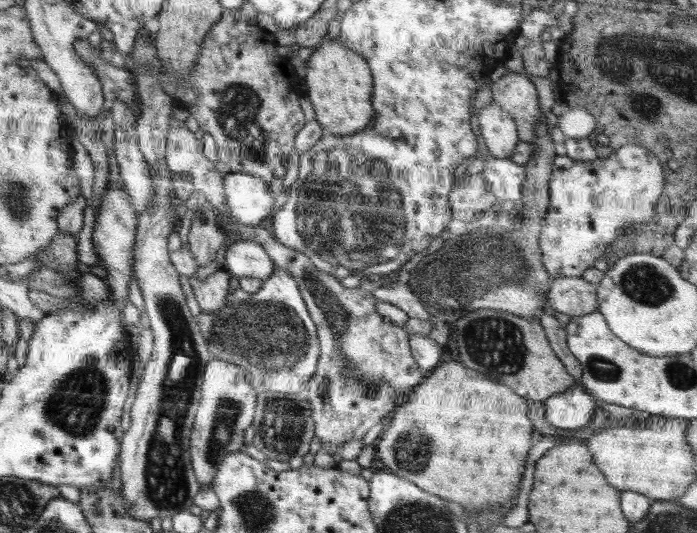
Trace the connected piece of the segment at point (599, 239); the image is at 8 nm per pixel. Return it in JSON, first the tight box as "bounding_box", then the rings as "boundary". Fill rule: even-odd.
{"bounding_box":[539,146,664,279],"boundary":[[[622,146],[616,154],[606,160],[592,162],[576,162],[568,155],[557,155],[552,161],[551,177],[548,182],[549,206],[544,216],[544,226],[540,230],[539,246],[543,266],[547,268],[550,277],[554,279],[566,277],[582,277],[594,262],[603,257],[605,248],[618,237],[620,230],[630,227],[640,227],[648,223],[656,213],[656,201],[664,189],[664,178],[660,164],[652,152],[646,152],[642,146]]]}

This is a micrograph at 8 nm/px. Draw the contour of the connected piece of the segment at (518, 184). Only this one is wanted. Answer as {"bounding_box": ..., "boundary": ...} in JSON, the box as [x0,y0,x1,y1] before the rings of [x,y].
{"bounding_box":[483,157,526,201],"boundary":[[[488,157],[484,161],[483,171],[486,187],[497,201],[515,201],[522,198],[522,186],[526,178],[526,169],[510,158]]]}

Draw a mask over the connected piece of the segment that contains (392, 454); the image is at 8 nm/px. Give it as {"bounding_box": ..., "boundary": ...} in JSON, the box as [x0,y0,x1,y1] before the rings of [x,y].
{"bounding_box":[376,360,534,512],"boundary":[[[451,360],[443,362],[432,373],[426,375],[425,380],[413,389],[406,402],[394,410],[387,419],[386,426],[378,438],[379,442],[376,448],[378,466],[387,467],[388,471],[394,472],[400,478],[412,480],[422,490],[426,490],[430,494],[436,494],[440,498],[458,502],[464,508],[476,508],[476,512],[480,512],[480,510],[498,510],[498,508],[510,510],[510,508],[516,506],[518,484],[520,484],[520,478],[524,474],[524,466],[526,466],[526,460],[528,460],[528,452],[533,447],[531,438],[534,426],[526,414],[526,401],[525,398],[515,394],[510,388],[504,387],[502,384],[497,384],[495,381],[489,380],[486,376],[476,374],[474,370],[466,368],[464,364],[458,361]]]}

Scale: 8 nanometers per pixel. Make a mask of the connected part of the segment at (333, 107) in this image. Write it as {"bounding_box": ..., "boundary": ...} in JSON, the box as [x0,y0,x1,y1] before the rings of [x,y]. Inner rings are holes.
{"bounding_box":[304,37,375,136],"boundary":[[[326,37],[317,46],[317,51],[307,62],[304,78],[305,95],[312,102],[315,120],[325,133],[338,136],[355,135],[362,132],[375,117],[372,107],[373,76],[370,67],[362,56],[348,51],[342,40]]]}

